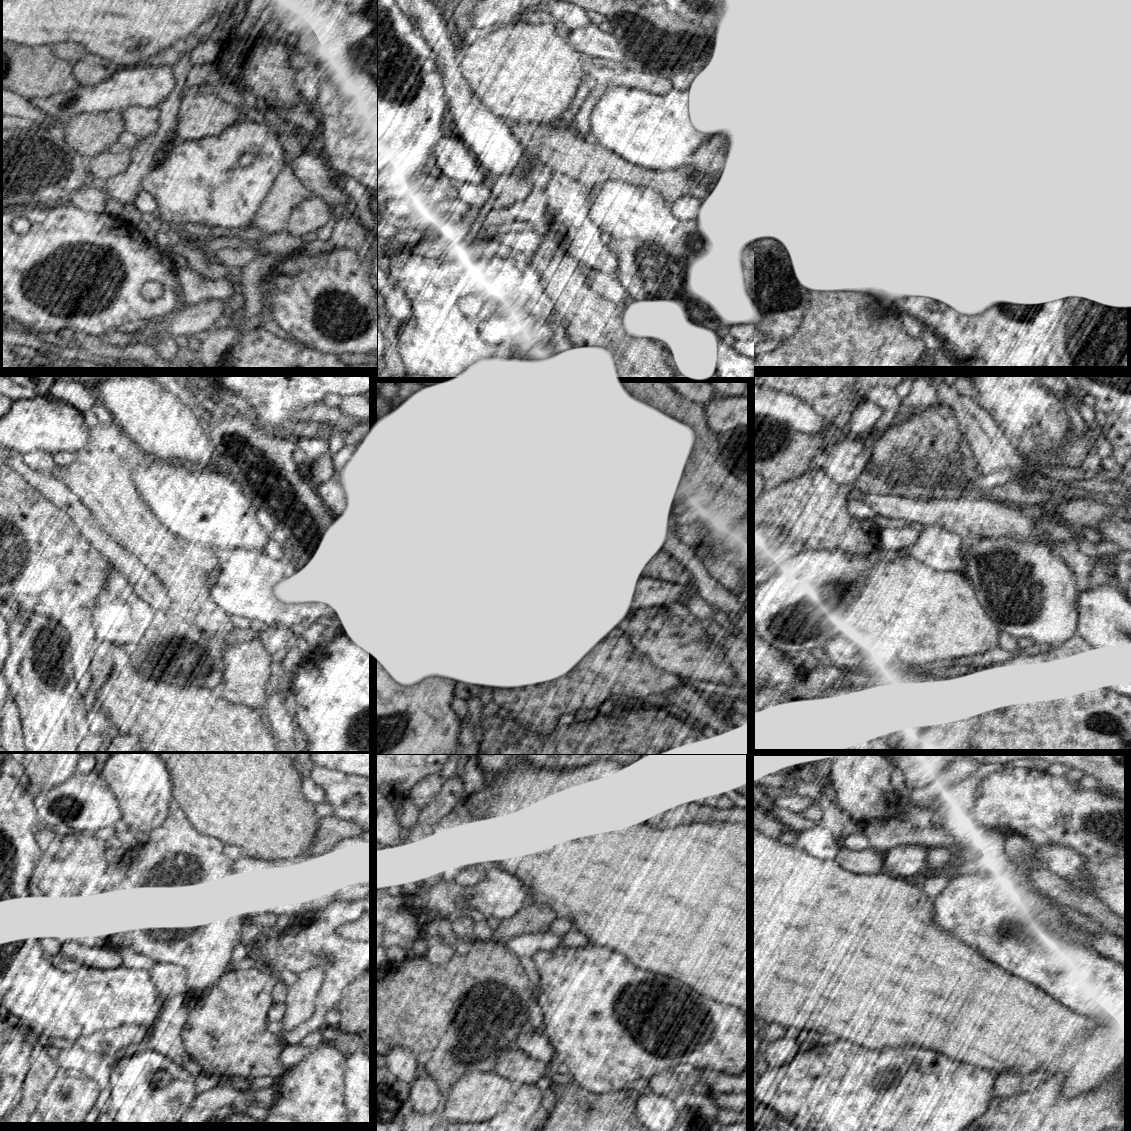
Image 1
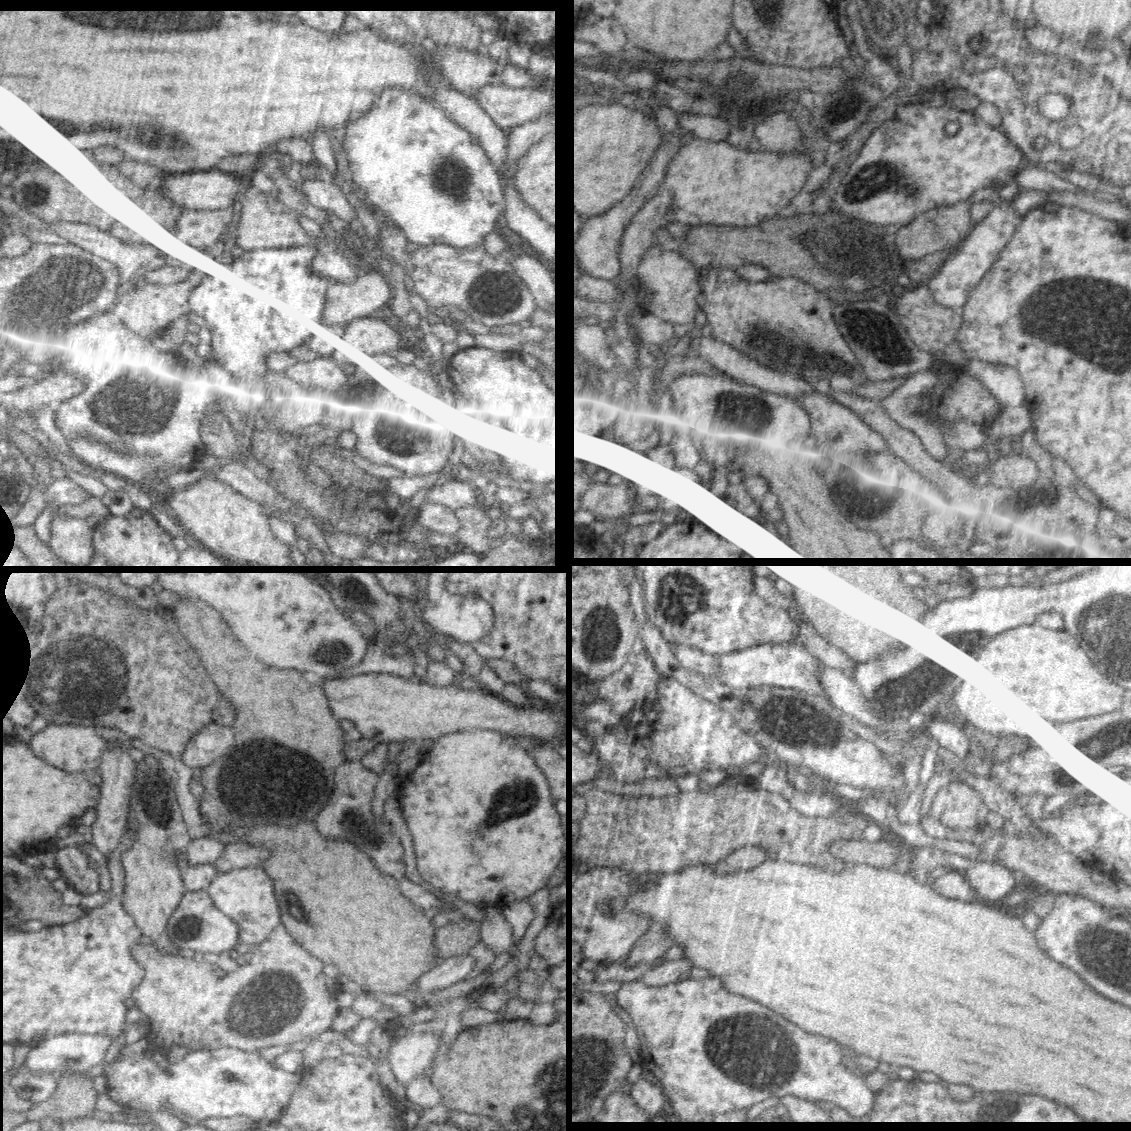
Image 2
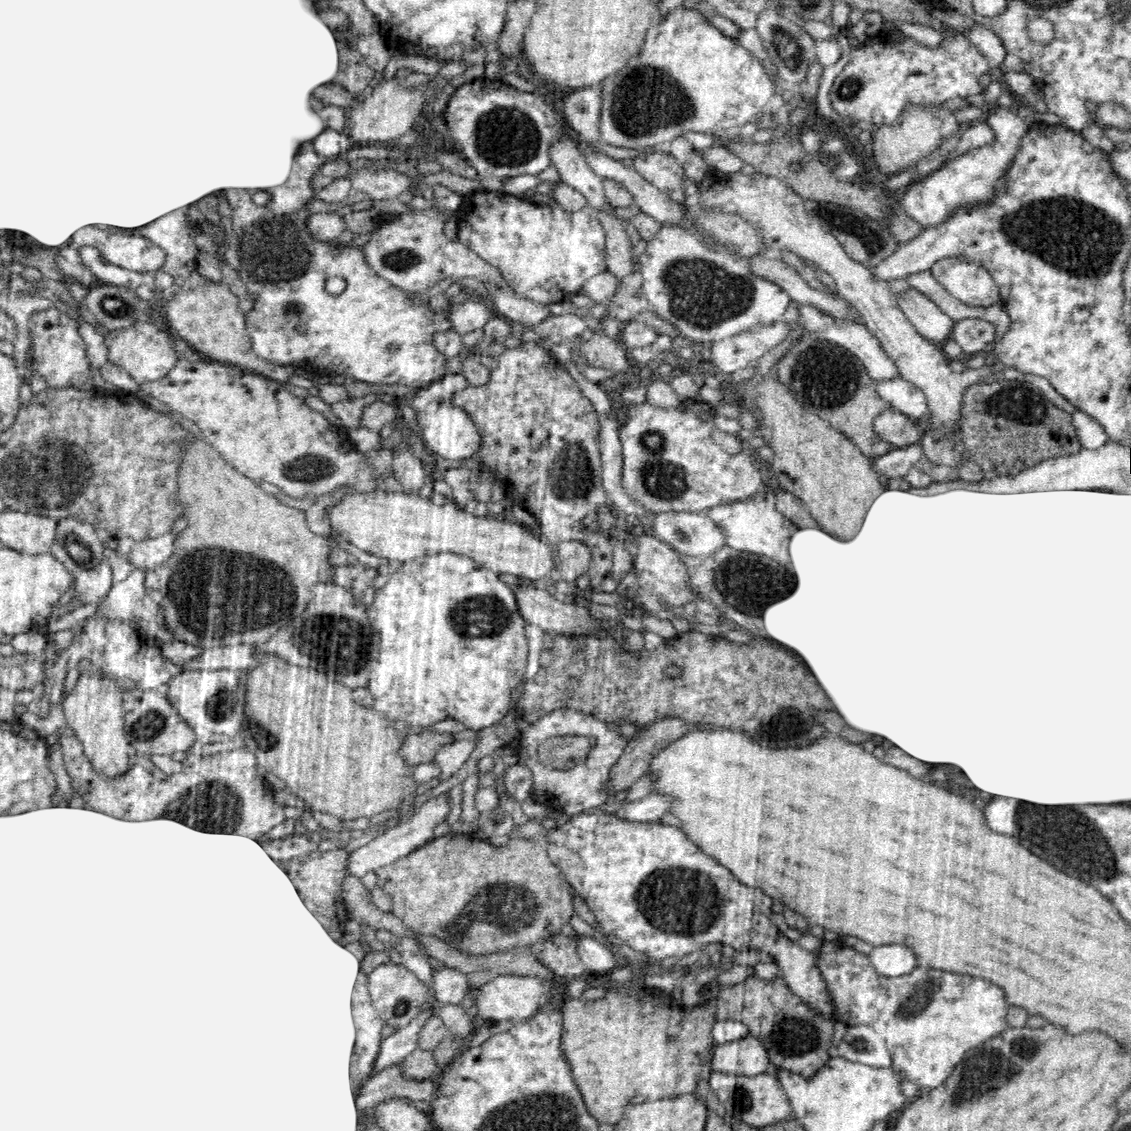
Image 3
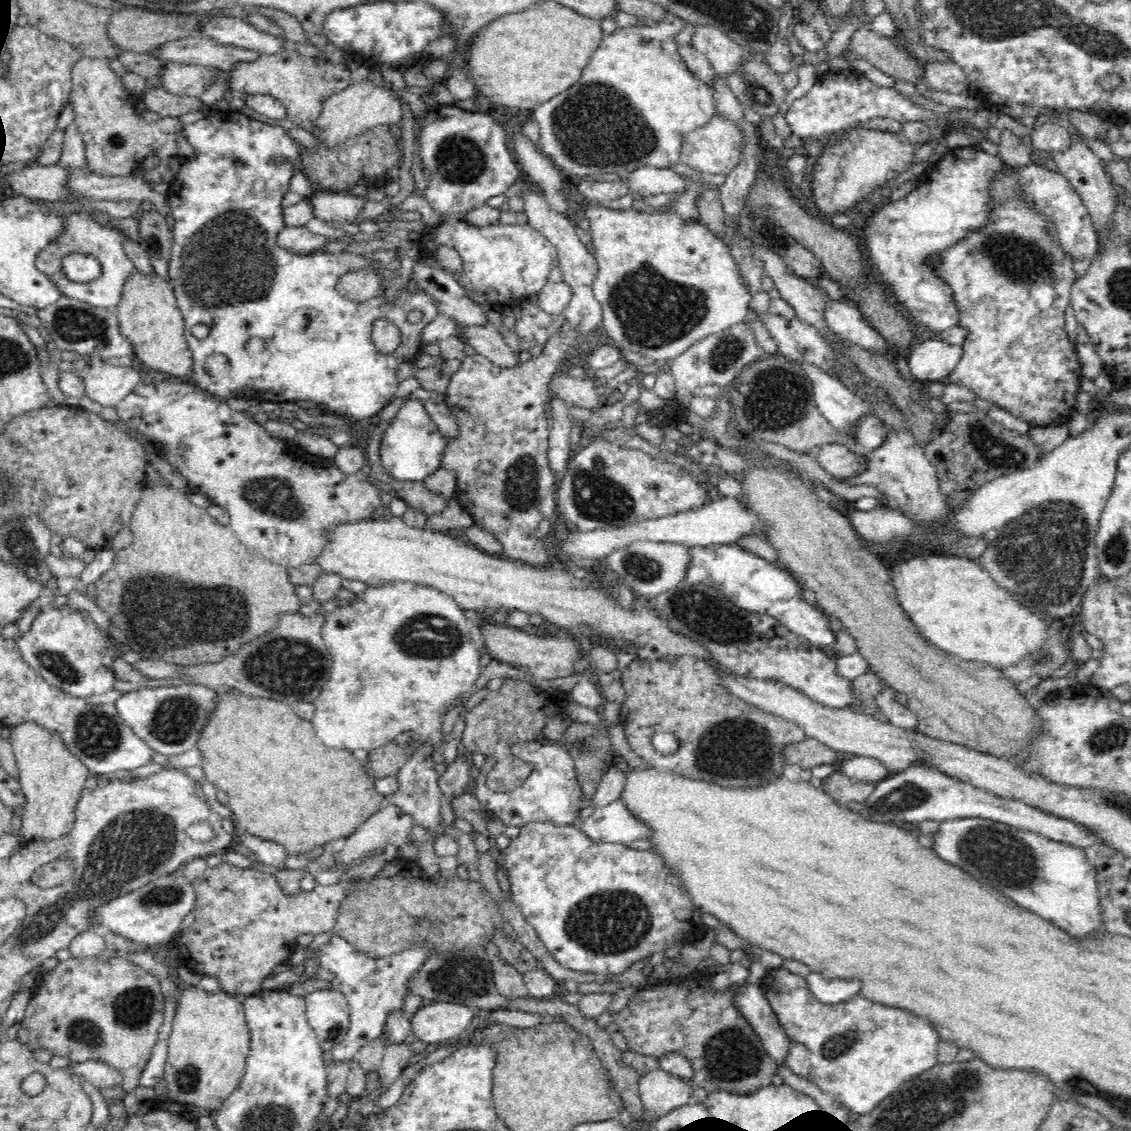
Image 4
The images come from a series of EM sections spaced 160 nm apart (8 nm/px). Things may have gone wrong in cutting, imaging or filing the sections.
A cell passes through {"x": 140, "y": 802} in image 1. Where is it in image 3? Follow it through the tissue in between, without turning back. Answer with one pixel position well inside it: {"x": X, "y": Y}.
{"x": 213, "y": 702}

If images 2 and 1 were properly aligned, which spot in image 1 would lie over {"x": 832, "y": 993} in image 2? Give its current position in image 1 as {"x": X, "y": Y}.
{"x": 737, "y": 959}

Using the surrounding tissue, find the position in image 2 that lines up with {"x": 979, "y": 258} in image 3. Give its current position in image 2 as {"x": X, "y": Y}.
{"x": 1004, "y": 350}

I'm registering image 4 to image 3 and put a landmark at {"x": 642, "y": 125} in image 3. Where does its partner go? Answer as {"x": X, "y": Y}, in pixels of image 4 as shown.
{"x": 593, "y": 148}

